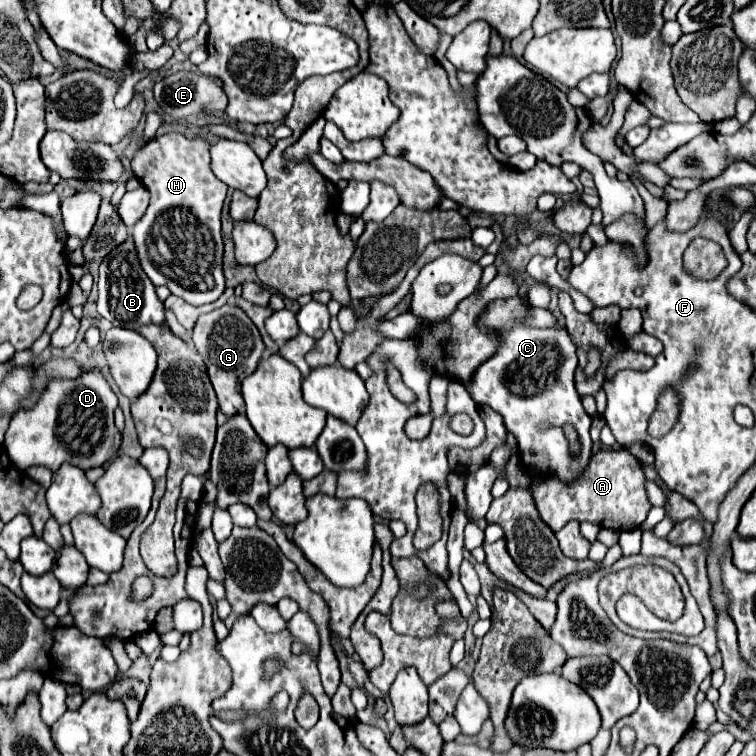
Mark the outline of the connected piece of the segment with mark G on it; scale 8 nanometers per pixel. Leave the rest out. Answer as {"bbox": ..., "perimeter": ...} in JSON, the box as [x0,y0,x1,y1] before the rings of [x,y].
{"bbox":[193,304,265,416],"perimeter":[[[225,304],[209,314],[199,316],[199,320],[193,326],[193,344],[203,356],[211,384],[219,398],[219,408],[225,412],[225,416],[237,414],[245,406],[243,396],[241,396],[241,382],[251,372],[255,372],[261,360],[261,354],[265,350],[259,330],[239,306]]]}

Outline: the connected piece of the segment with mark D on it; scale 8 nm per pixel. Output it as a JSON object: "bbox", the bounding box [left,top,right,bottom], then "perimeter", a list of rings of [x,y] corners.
{"bbox":[3,370,121,472],"perimeter":[[[101,370],[83,372],[73,380],[51,380],[31,410],[21,410],[11,418],[3,448],[21,470],[47,466],[55,472],[63,462],[81,470],[103,466],[115,458],[121,446],[121,432],[113,422],[115,408],[117,396]]]}

